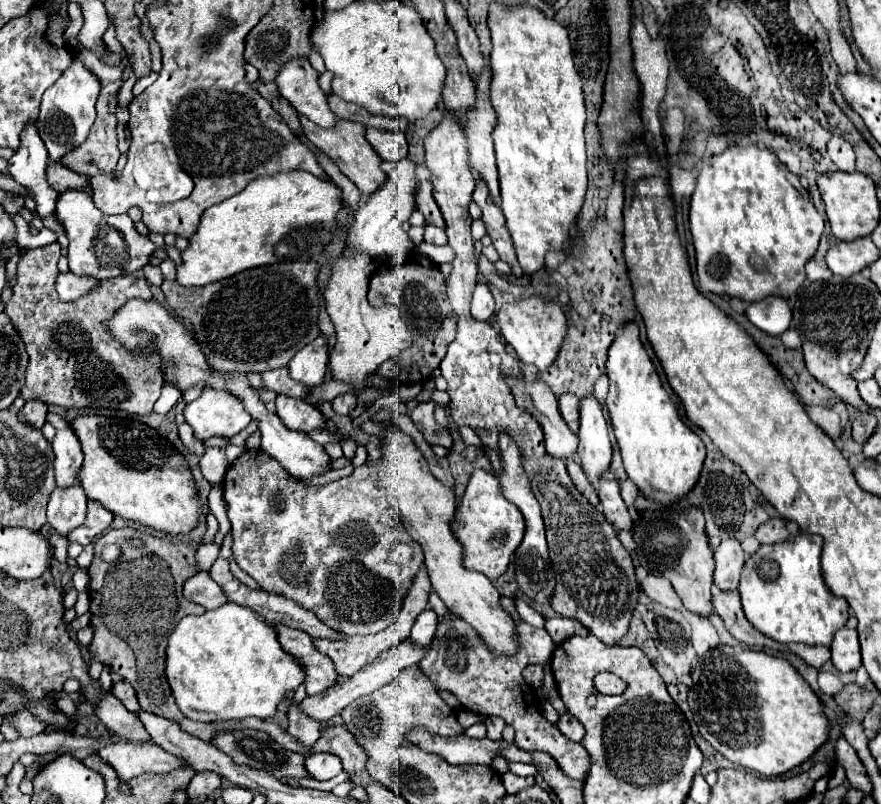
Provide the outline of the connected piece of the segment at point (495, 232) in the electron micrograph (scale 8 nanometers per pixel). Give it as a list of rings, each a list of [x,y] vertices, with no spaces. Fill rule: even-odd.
[[[478,178],[478,186],[474,190],[474,200],[482,208],[482,220],[486,224],[486,232],[492,238],[492,244],[496,246],[496,250],[500,254],[500,260],[508,262],[510,268],[512,268],[512,272],[514,272],[514,276],[520,278],[524,274],[524,270],[518,264],[516,250],[514,250],[514,244],[512,244],[512,238],[510,238],[510,232],[506,228],[506,218],[502,214],[502,208],[496,206],[490,200],[488,188],[484,186],[484,182],[480,178]]]

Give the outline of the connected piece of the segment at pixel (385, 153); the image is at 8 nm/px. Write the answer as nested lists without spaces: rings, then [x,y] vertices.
[[[368,128],[366,134],[368,134],[368,142],[372,144],[374,150],[378,150],[382,160],[396,164],[408,156],[408,144],[406,144],[404,132],[388,132],[388,130]]]

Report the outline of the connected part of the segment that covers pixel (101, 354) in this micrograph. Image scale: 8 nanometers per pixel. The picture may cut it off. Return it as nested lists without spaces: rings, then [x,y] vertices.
[[[48,244],[42,248],[28,248],[24,256],[18,262],[18,282],[14,286],[12,298],[6,302],[4,312],[10,316],[14,328],[20,332],[26,352],[30,356],[28,368],[26,368],[26,382],[22,386],[22,396],[24,400],[42,400],[46,404],[56,404],[64,408],[114,408],[114,410],[124,410],[128,414],[150,414],[154,402],[160,398],[160,390],[164,384],[164,378],[160,370],[152,368],[152,354],[146,356],[136,356],[128,354],[116,342],[108,330],[104,330],[104,318],[124,298],[150,298],[150,286],[144,278],[136,278],[132,274],[120,276],[120,278],[108,278],[99,281],[96,290],[85,295],[74,302],[62,302],[56,294],[56,264],[60,258],[60,244]]]

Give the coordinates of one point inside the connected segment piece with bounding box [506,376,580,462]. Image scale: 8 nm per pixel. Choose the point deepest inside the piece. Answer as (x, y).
(536, 398)

